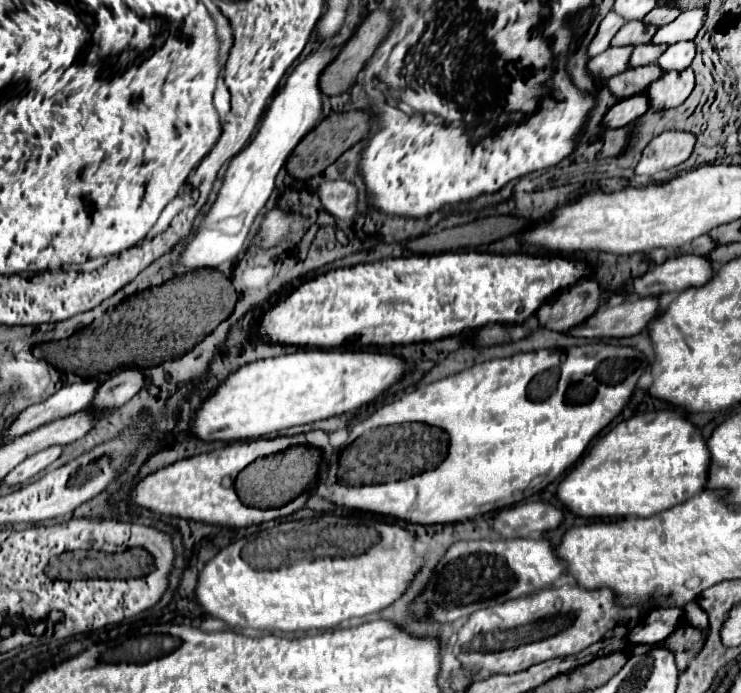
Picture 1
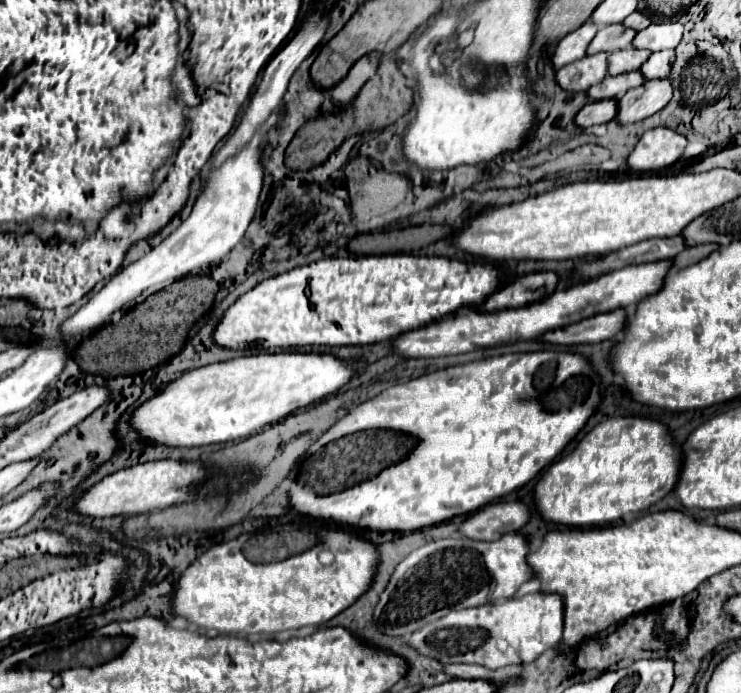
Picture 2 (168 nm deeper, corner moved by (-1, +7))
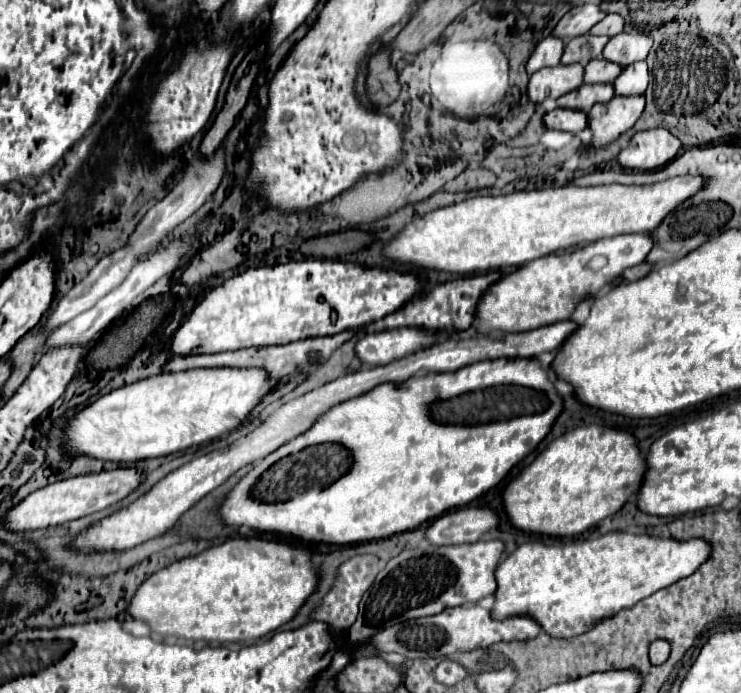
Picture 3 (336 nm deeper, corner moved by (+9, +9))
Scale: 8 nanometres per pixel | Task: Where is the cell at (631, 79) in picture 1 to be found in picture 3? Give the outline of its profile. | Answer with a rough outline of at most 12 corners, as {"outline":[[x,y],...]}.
{"outline":[[582,85],[560,99],[562,109],[590,111],[608,103],[614,87]]}

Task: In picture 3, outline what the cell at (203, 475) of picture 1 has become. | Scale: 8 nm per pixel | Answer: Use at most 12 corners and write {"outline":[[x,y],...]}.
{"outline":[[114,469],[46,485],[4,515],[34,531],[102,511],[144,479]]}

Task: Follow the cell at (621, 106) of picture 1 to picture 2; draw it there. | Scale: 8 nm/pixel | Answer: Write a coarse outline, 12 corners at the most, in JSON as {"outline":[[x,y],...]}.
{"outline":[[616,99],[588,103],[576,115],[582,129],[610,123],[618,115]]}

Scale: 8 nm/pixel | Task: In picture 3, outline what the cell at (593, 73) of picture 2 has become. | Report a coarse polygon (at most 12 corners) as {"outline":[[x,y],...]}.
{"outline":[[556,65],[528,83],[532,103],[558,99],[582,85],[584,67]]}

